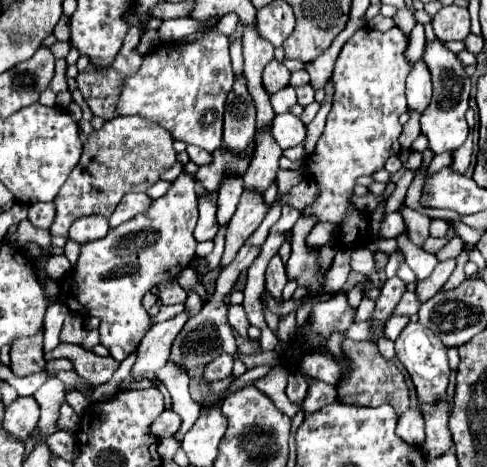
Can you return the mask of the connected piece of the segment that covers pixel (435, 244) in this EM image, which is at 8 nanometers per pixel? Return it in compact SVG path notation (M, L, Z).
M448 226L447 233L443 238L434 238L430 236L423 244L422 249L435 254L454 236L454 228L452 226Z

